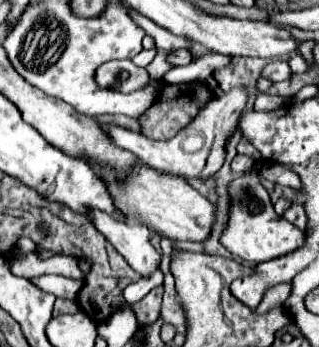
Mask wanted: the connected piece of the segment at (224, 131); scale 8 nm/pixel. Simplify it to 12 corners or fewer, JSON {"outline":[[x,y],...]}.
{"outline":[[249,91],[213,97],[183,131],[153,141],[105,125],[143,165],[209,179],[225,161]]}

